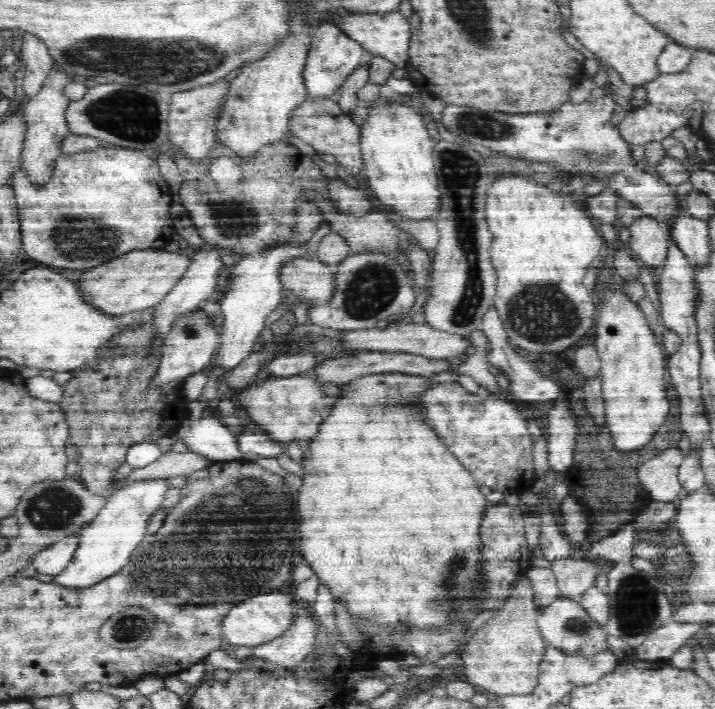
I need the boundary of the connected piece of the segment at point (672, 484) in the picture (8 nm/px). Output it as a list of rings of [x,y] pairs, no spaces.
[[[671,443],[660,454],[656,454],[654,459],[638,466],[636,479],[648,493],[650,500],[677,502],[683,495],[684,488],[678,476],[683,460],[684,455],[678,444]]]

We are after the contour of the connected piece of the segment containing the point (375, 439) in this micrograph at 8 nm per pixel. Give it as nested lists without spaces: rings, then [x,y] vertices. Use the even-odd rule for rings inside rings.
[[[396,370],[382,374],[366,374],[354,380],[347,380],[346,384],[340,386],[340,394],[330,414],[322,420],[316,436],[308,444],[308,450],[312,452],[306,452],[302,458],[304,476],[302,476],[302,486],[298,488],[298,502],[300,502],[298,512],[302,516],[302,524],[300,524],[302,532],[299,532],[299,536],[302,536],[304,558],[312,562],[312,568],[316,570],[319,580],[326,582],[334,594],[344,596],[344,602],[348,604],[352,614],[362,614],[362,610],[366,610],[368,614],[382,618],[382,622],[418,622],[418,626],[434,626],[434,622],[442,622],[442,618],[450,618],[450,614],[454,614],[454,610],[458,610],[458,606],[462,606],[462,602],[466,600],[462,598],[462,594],[470,590],[470,574],[474,574],[474,558],[478,558],[478,524],[489,505],[486,497],[476,486],[477,482],[472,478],[472,474],[448,450],[444,440],[436,434],[436,430],[422,414],[420,398],[432,386],[440,386],[440,384],[430,380],[430,377]]]

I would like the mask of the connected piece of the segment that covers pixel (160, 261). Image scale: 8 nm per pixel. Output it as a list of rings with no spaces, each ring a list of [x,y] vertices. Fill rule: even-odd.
[[[164,250],[128,252],[101,266],[83,269],[80,280],[74,281],[78,297],[100,314],[119,318],[125,313],[143,311],[157,305],[178,285],[188,269],[189,260],[184,252],[169,254]]]

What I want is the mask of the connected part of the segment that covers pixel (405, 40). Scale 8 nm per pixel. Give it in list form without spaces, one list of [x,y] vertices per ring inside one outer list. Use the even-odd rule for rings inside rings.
[[[398,8],[379,12],[360,13],[344,20],[344,31],[357,40],[371,55],[388,57],[398,67],[408,59],[412,24]]]

